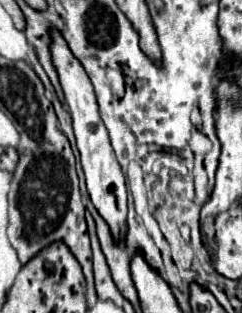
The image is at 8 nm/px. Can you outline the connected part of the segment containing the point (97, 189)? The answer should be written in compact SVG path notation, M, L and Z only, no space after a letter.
M55 33L53 35L53 43L51 43L51 55L53 55L53 65L59 73L59 81L65 93L65 101L71 109L71 117L73 117L73 129L75 129L75 137L77 137L77 149L81 153L81 165L87 177L87 191L91 195L91 201L95 205L95 209L99 211L99 215L105 219L105 223L109 225L111 237L113 241L121 243L125 241L125 233L127 233L127 187L125 187L125 175L121 171L119 161L115 159L115 153L111 149L109 143L109 133L99 117L99 109L97 109L97 101L95 101L95 93L93 93L93 85L83 69L83 65L73 57L73 53L69 51L65 39L57 39Z

